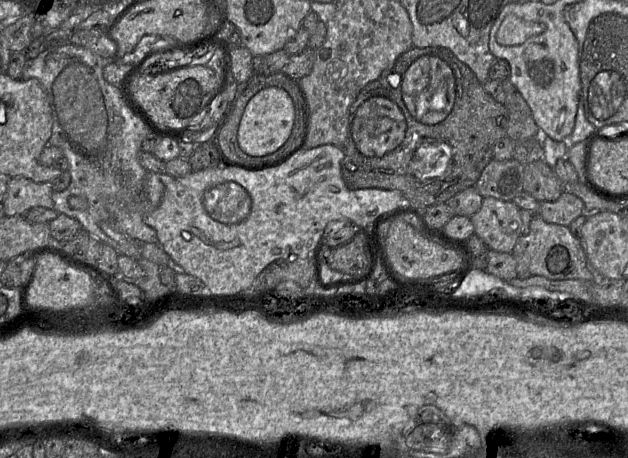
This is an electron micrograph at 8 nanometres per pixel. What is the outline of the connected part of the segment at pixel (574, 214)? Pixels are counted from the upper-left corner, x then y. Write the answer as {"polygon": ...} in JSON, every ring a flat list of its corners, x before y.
{"polygon":[[569,191,554,201,539,201,538,214,548,223,568,226,583,213,583,202]]}

